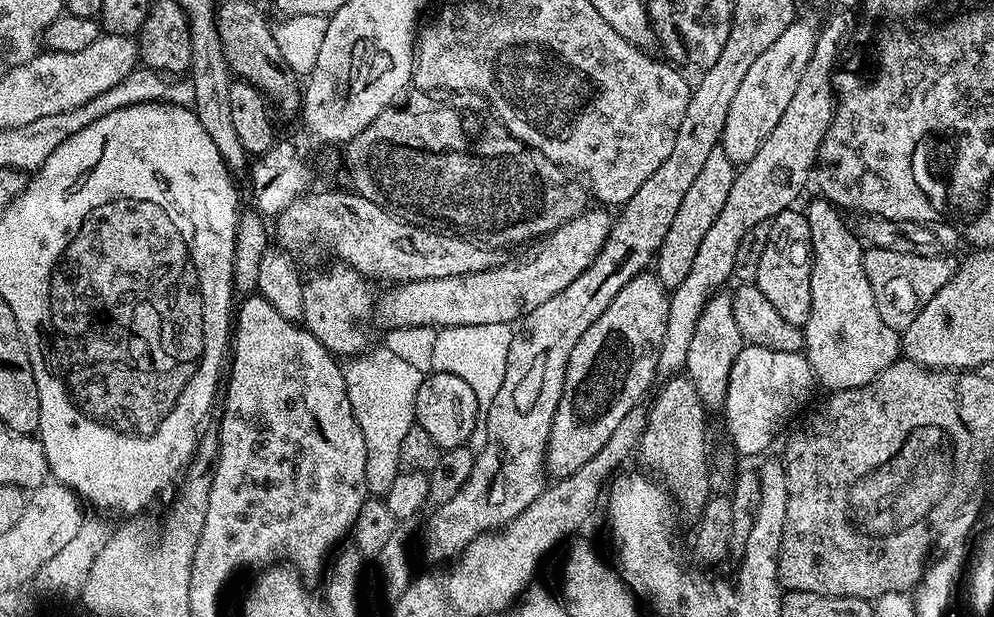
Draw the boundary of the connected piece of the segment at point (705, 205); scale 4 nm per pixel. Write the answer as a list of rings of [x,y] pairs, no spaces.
[[[716,145],[713,150],[710,150],[710,155],[706,158],[701,173],[694,178],[693,185],[686,190],[686,195],[682,198],[677,213],[674,214],[674,220],[654,260],[657,279],[665,289],[675,290],[690,272],[690,266],[693,265],[694,255],[698,252],[702,238],[706,236],[706,231],[710,230],[710,226],[718,218],[718,214],[722,212],[722,207],[729,198],[735,173],[735,165],[727,158],[723,147]]]

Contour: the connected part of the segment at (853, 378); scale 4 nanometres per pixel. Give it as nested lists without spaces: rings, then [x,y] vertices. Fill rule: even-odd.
[[[817,198],[812,200],[806,207],[806,215],[808,225],[812,231],[812,277],[810,278],[810,318],[802,325],[804,334],[803,355],[808,358],[808,365],[812,368],[813,377],[817,381],[820,380],[825,384],[825,389],[839,390],[842,388],[857,388],[863,384],[869,384],[879,372],[886,370],[890,365],[896,363],[902,352],[902,336],[901,333],[895,332],[890,326],[886,326],[886,322],[882,322],[882,314],[878,314],[878,310],[874,306],[874,290],[870,290],[870,278],[866,278],[866,270],[864,269],[864,254],[865,249],[860,248],[860,244],[856,241],[854,233],[848,229],[844,222],[841,209],[837,208],[830,200]]]

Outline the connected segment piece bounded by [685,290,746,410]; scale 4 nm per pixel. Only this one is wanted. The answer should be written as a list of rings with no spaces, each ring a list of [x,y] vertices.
[[[721,290],[706,302],[702,316],[698,318],[698,326],[694,326],[694,339],[690,342],[690,354],[686,354],[686,376],[695,386],[705,409],[719,409],[723,405],[728,393],[728,375],[738,358],[738,354],[745,346],[742,334],[738,334],[738,321],[734,318],[731,295],[727,291]]]

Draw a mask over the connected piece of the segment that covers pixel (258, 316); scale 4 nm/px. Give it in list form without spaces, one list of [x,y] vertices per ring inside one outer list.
[[[252,294],[247,297],[243,302],[244,305],[239,305],[238,317],[234,324],[234,356],[236,352],[236,358],[231,359],[230,372],[232,368],[232,378],[227,379],[226,388],[228,384],[228,402],[226,408],[228,413],[220,420],[220,428],[218,427],[219,435],[219,455],[216,458],[214,471],[212,475],[212,485],[209,488],[209,496],[207,505],[211,506],[212,513],[206,516],[206,519],[210,522],[214,520],[232,520],[232,516],[228,516],[228,512],[224,512],[224,516],[216,516],[216,504],[228,504],[228,500],[232,500],[232,504],[252,504],[252,508],[248,508],[248,524],[252,524],[252,528],[248,528],[248,532],[252,532],[252,536],[244,536],[244,540],[248,540],[248,544],[252,544],[252,552],[256,552],[256,556],[264,556],[264,552],[268,552],[268,548],[276,548],[276,544],[280,544],[280,540],[284,540],[284,537],[292,536],[292,544],[296,544],[296,548],[304,548],[304,553],[314,552],[318,557],[323,557],[325,553],[329,551],[341,539],[340,535],[344,531],[351,529],[356,523],[358,518],[358,510],[362,510],[365,500],[369,499],[370,493],[368,491],[368,483],[366,482],[366,438],[362,438],[362,430],[358,426],[358,422],[354,418],[354,410],[350,406],[350,398],[346,394],[346,382],[344,381],[344,369],[338,363],[337,357],[328,349],[322,346],[322,342],[318,342],[318,338],[312,332],[309,332],[305,327],[302,327],[295,320],[287,320],[282,314],[278,314],[278,310],[273,306],[266,297],[259,294]]]

